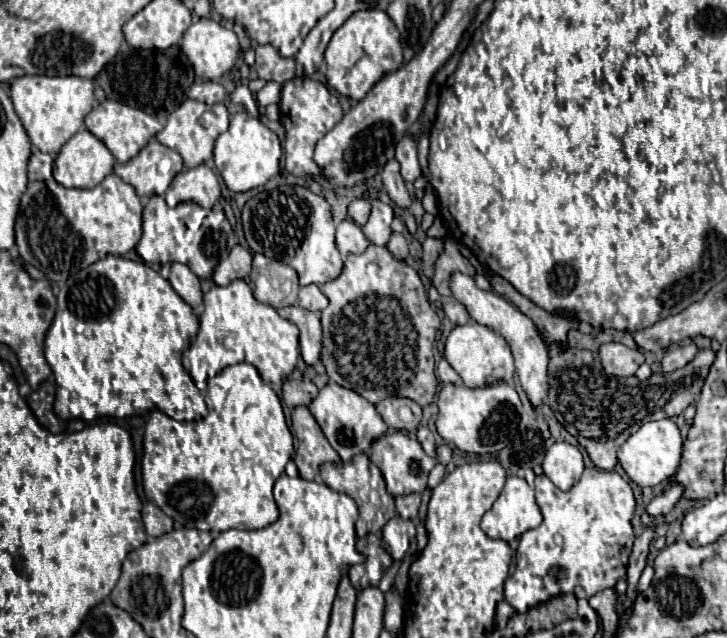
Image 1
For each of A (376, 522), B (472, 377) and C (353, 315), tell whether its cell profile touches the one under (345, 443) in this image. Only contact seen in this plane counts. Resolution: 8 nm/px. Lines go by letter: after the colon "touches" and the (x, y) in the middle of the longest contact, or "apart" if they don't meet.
A: touches (353, 457)
B: apart
C: touches (352, 390)

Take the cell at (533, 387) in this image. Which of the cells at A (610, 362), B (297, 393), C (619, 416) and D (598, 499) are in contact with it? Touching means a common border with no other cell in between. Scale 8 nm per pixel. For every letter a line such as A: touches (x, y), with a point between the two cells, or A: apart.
A: apart
B: apart
C: touches (537, 331)
D: apart

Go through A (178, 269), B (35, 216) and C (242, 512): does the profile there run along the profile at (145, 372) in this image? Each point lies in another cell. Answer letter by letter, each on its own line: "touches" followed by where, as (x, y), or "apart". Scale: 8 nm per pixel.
A: touches (175, 290)
B: touches (104, 257)
C: touches (163, 413)

